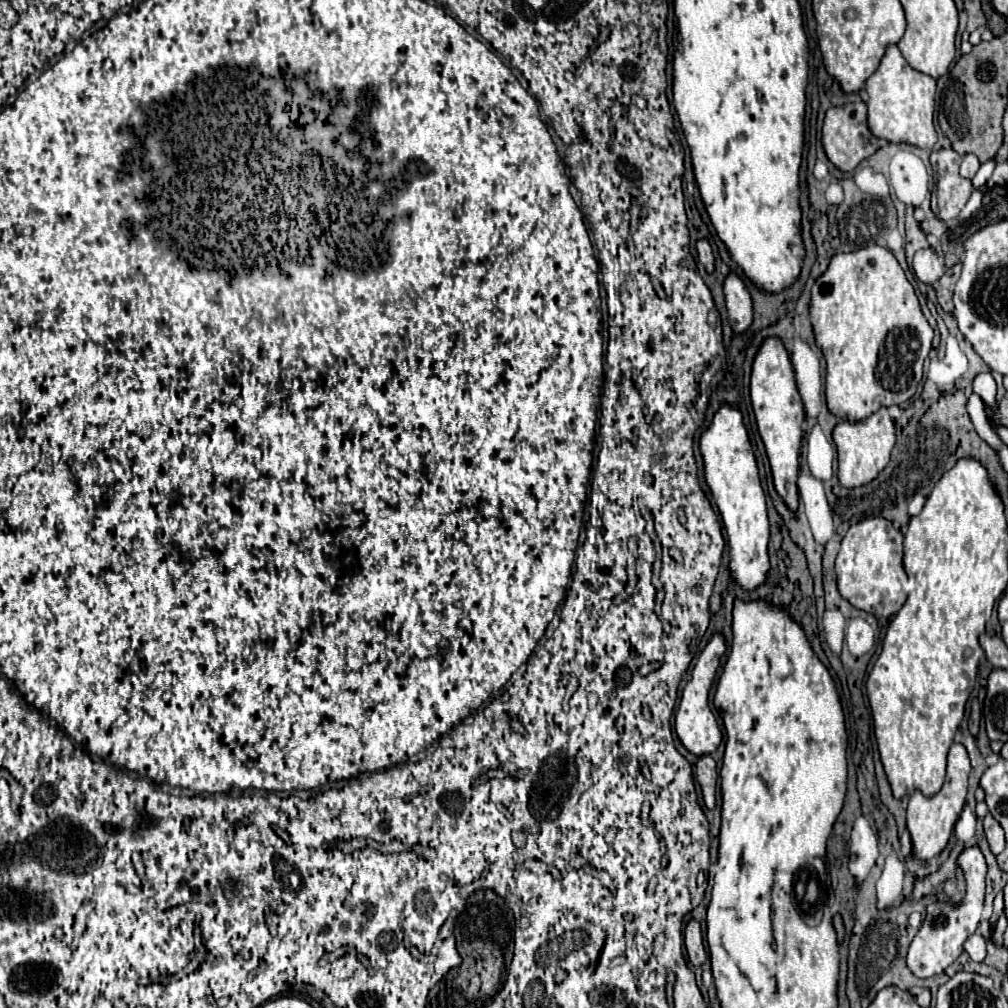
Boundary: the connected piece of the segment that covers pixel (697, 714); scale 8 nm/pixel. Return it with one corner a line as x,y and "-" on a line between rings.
714,635
710,639
710,643
706,645
706,649
700,653
696,665
694,665
694,671
692,671
692,679
686,683
684,691
682,691
682,699
680,699
680,707
676,711
676,721
674,721
674,727
676,727
676,735
678,739
682,741
682,745
694,753
694,755
710,755
716,751
716,747
720,745
722,741
722,731
718,727
718,721
708,705
708,691
712,687
712,681
714,681
714,675
716,675
716,669
718,669
718,663
720,663
720,657
724,653
726,645
724,645
724,637
722,635

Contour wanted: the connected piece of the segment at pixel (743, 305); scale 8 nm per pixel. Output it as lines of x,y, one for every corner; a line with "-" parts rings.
736,273
726,275
724,295
726,295
728,319
734,333
744,333
752,323
752,299
744,281

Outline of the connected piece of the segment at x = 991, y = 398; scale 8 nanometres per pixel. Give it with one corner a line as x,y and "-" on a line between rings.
980,373
974,377
974,393
982,397
984,403
994,405
996,401
996,381
990,373

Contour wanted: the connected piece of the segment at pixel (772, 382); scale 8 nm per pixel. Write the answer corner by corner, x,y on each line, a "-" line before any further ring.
766,337
754,357
752,375
750,375
750,399
752,399
760,437
766,445
766,453
772,465
774,487
782,495
786,505
792,511
796,511
798,509
796,479
798,479
798,467
800,467
798,453
800,453
800,443
804,437
802,423
806,415
804,415
802,397
794,381
794,369
780,337

